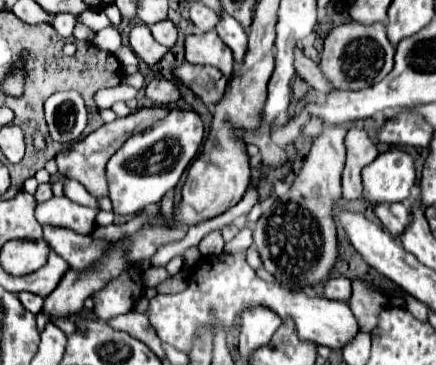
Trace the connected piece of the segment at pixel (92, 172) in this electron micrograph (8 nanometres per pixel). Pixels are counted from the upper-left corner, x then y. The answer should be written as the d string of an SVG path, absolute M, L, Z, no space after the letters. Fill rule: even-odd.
M151 106L151 108L139 108L133 114L129 114L125 118L117 118L111 124L103 124L99 130L91 132L87 138L75 142L75 146L71 146L69 150L59 152L55 156L55 160L59 164L59 174L83 184L91 196L97 196L97 198L107 196L109 190L107 190L107 180L105 180L105 166L107 166L109 158L127 142L127 138L131 138L133 134L137 134L141 130L149 130L149 126L153 126L167 114L169 114L169 108Z

